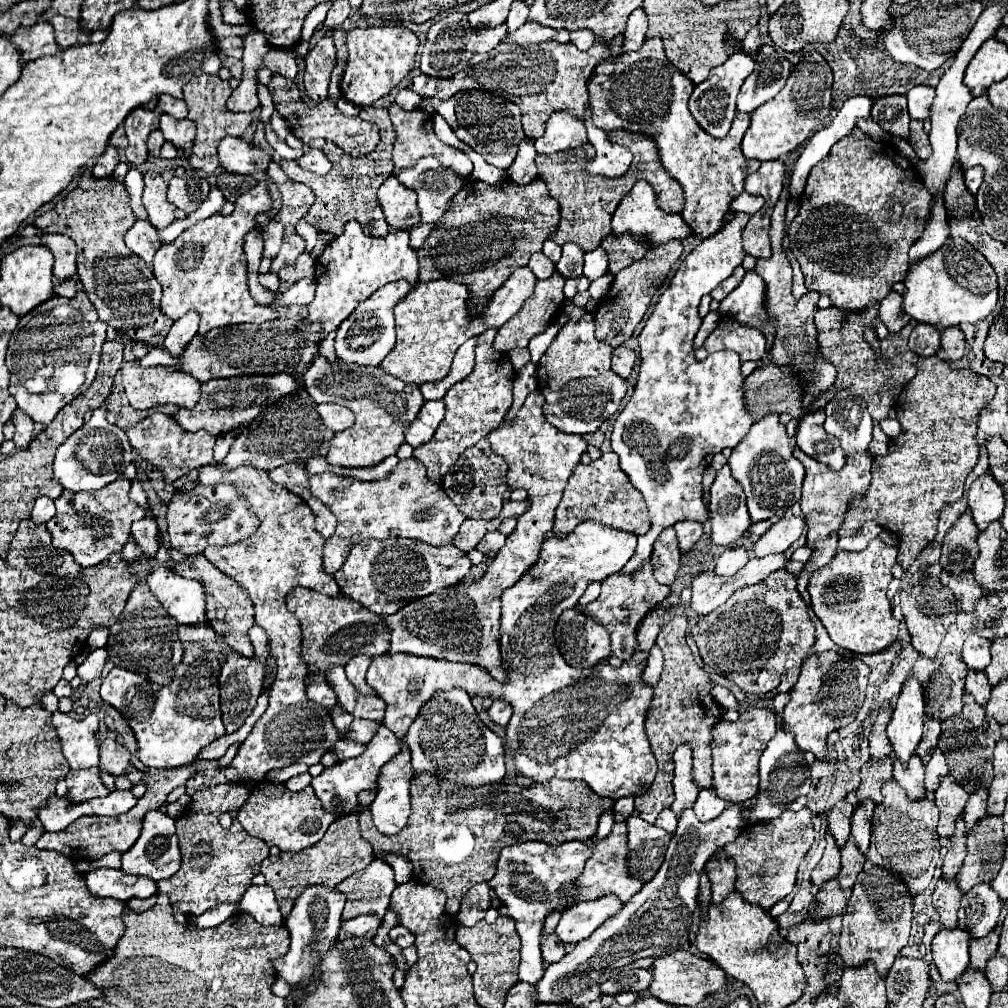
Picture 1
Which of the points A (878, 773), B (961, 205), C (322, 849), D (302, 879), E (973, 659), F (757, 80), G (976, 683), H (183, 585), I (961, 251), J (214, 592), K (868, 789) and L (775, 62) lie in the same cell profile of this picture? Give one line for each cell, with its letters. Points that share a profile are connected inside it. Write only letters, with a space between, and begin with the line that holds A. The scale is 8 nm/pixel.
A K
B
C D
E
F L
G
H
I
J

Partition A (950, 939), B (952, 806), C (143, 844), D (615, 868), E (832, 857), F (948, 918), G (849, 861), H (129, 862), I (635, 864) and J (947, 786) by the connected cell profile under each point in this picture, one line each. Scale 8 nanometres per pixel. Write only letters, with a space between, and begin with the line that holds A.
A
B J
C H
D
E
F
G
I

